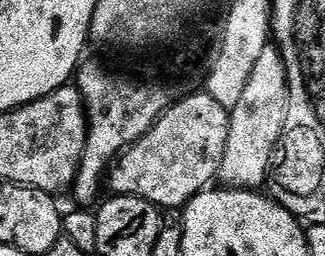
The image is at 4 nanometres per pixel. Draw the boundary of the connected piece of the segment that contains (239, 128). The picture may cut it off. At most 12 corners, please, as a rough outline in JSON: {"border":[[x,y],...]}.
{"border":[[264,47],[230,110],[220,174],[255,191],[271,176],[290,88]]}

